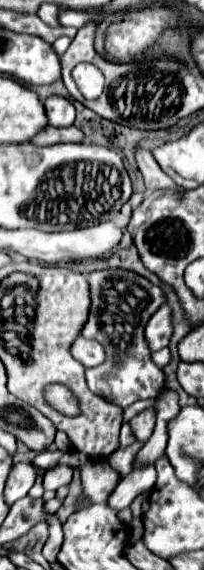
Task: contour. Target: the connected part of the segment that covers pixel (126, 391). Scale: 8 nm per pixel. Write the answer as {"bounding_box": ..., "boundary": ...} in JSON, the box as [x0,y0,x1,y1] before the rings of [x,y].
{"bounding_box":[82,270,164,408],"boundary":[[[98,270],[88,276],[88,282],[92,306],[90,318],[82,328],[82,336],[98,340],[106,350],[106,362],[86,370],[88,388],[120,408],[126,408],[138,400],[154,398],[164,388],[164,372],[150,360],[150,348],[146,348],[144,340],[144,326],[164,302],[162,290],[128,270]]]}

